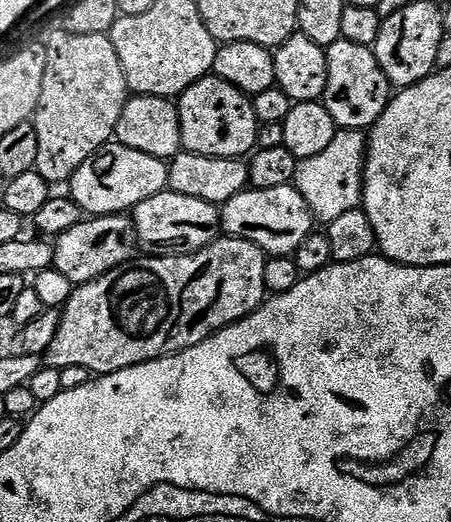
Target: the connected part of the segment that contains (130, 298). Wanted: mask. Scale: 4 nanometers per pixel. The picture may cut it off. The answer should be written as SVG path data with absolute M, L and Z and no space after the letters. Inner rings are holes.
M219 237L211 245L207 245L190 255L153 255L145 258L149 259L139 260L140 258L138 258L136 261L124 263L122 267L111 269L107 273L103 273L103 277L99 277L90 283L82 283L74 290L73 295L65 302L65 306L60 312L61 320L58 323L58 331L55 333L54 340L51 341L50 347L43 354L44 366L58 369L82 367L90 371L94 376L110 375L119 369L134 367L152 359L160 359L162 355L172 355L178 351L186 351L189 347L199 345L216 331L221 331L224 327L229 327L232 323L247 318L267 298L265 282L263 281L263 269L265 268L267 256L265 252L259 250L255 245L251 245L251 241L243 241L232 237Z

